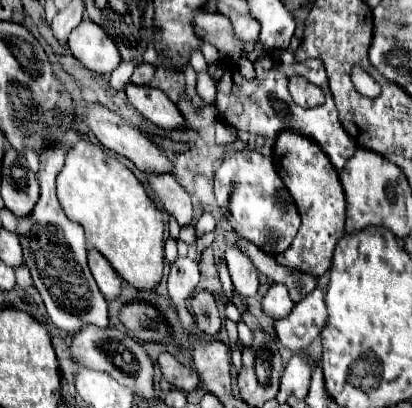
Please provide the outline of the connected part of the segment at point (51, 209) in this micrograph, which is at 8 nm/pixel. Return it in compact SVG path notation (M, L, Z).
M55 146L51 150L43 150L39 154L41 160L41 172L37 176L41 186L41 198L35 206L35 214L31 218L19 218L19 230L21 230L21 246L25 254L25 264L31 270L35 288L39 290L43 304L47 308L49 320L67 332L69 336L77 334L85 326L93 324L97 328L109 326L109 310L107 300L99 292L89 266L87 266L87 242L83 228L75 222L71 222L57 200L55 194L55 178L63 168L65 162L65 150L63 146Z

